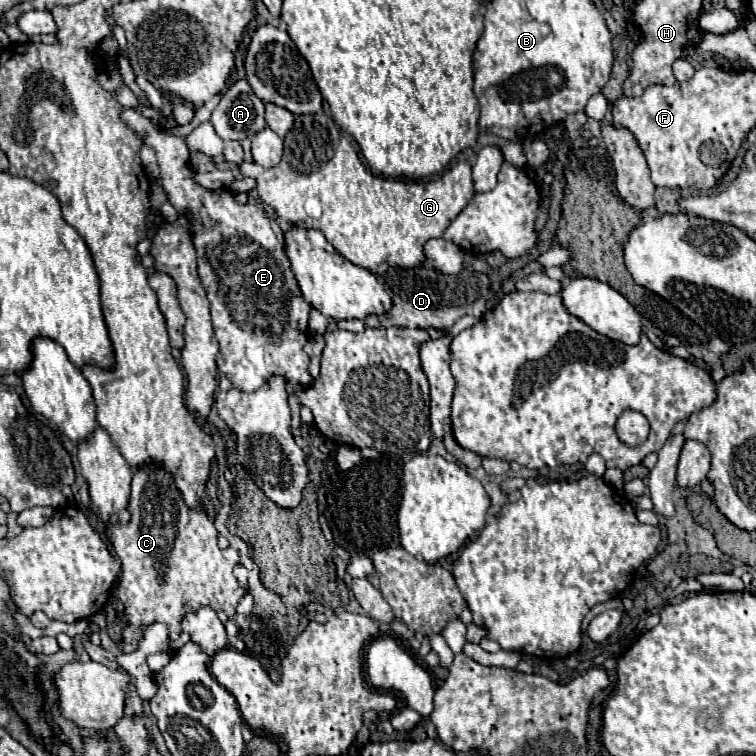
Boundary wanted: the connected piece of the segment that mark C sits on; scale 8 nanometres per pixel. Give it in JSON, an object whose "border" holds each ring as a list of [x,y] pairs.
{"border":[[[146,465],[138,469],[132,477],[132,497],[130,497],[130,523],[114,525],[108,529],[108,537],[112,541],[112,547],[122,563],[122,575],[116,585],[118,599],[126,607],[126,619],[130,625],[144,629],[152,623],[164,623],[170,631],[170,641],[176,641],[182,633],[182,619],[188,611],[196,611],[200,607],[212,607],[214,611],[224,611],[228,617],[236,615],[236,605],[244,597],[244,589],[238,585],[234,577],[234,565],[240,563],[238,551],[228,547],[220,549],[216,543],[218,531],[214,527],[214,521],[204,511],[190,511],[182,495],[172,483],[172,477],[168,471]]]}

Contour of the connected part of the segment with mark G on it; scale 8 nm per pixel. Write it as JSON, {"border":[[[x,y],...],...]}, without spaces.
{"border":[[[336,125],[336,145],[330,145],[330,149],[332,149],[332,155],[328,155],[328,161],[326,163],[322,163],[322,167],[316,167],[314,171],[312,171],[312,163],[310,163],[310,173],[300,173],[300,171],[292,171],[292,167],[286,163],[286,161],[282,161],[278,167],[274,167],[274,169],[262,169],[260,165],[256,165],[256,163],[248,163],[248,161],[244,161],[242,165],[240,165],[240,173],[244,175],[244,177],[254,177],[256,179],[256,189],[258,189],[258,195],[260,195],[260,199],[264,201],[264,203],[268,203],[274,211],[276,211],[276,215],[278,217],[282,217],[284,221],[288,221],[290,225],[298,225],[298,227],[304,227],[304,229],[318,229],[318,231],[322,231],[324,235],[326,235],[326,239],[328,239],[328,243],[332,243],[336,249],[338,249],[338,253],[340,255],[344,255],[348,261],[352,261],[352,263],[356,263],[356,265],[360,265],[360,267],[364,267],[364,269],[368,269],[368,271],[372,271],[372,273],[386,273],[390,267],[402,267],[402,269],[410,269],[410,267],[418,267],[418,265],[422,265],[422,261],[424,261],[424,251],[422,251],[422,247],[424,247],[424,243],[428,241],[428,239],[432,239],[432,237],[440,237],[444,231],[446,231],[446,227],[450,225],[450,221],[466,207],[466,203],[470,201],[470,197],[474,197],[474,185],[472,185],[472,175],[470,175],[470,165],[468,165],[468,161],[458,161],[450,171],[446,171],[440,179],[436,179],[436,181],[430,181],[430,183],[404,183],[404,181],[396,181],[396,179],[386,179],[386,177],[374,177],[370,171],[366,171],[366,167],[360,163],[360,159],[358,159],[358,153],[356,153],[356,149],[350,145],[350,141],[346,139],[346,135],[342,135],[342,131],[338,129],[338,125]]]}

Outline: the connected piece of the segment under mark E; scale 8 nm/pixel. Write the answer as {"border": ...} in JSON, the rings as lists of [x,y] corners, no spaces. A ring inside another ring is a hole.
{"border":[[[122,107],[120,117],[144,145],[156,151],[160,181],[168,201],[178,213],[188,215],[192,221],[198,273],[210,301],[214,333],[220,343],[216,357],[218,371],[230,379],[232,387],[246,393],[262,387],[272,375],[280,375],[296,385],[314,383],[314,377],[308,373],[310,357],[304,351],[310,305],[302,299],[284,243],[272,231],[264,209],[256,203],[236,203],[230,189],[210,191],[198,185],[182,137],[166,133],[156,121],[132,107]]]}

